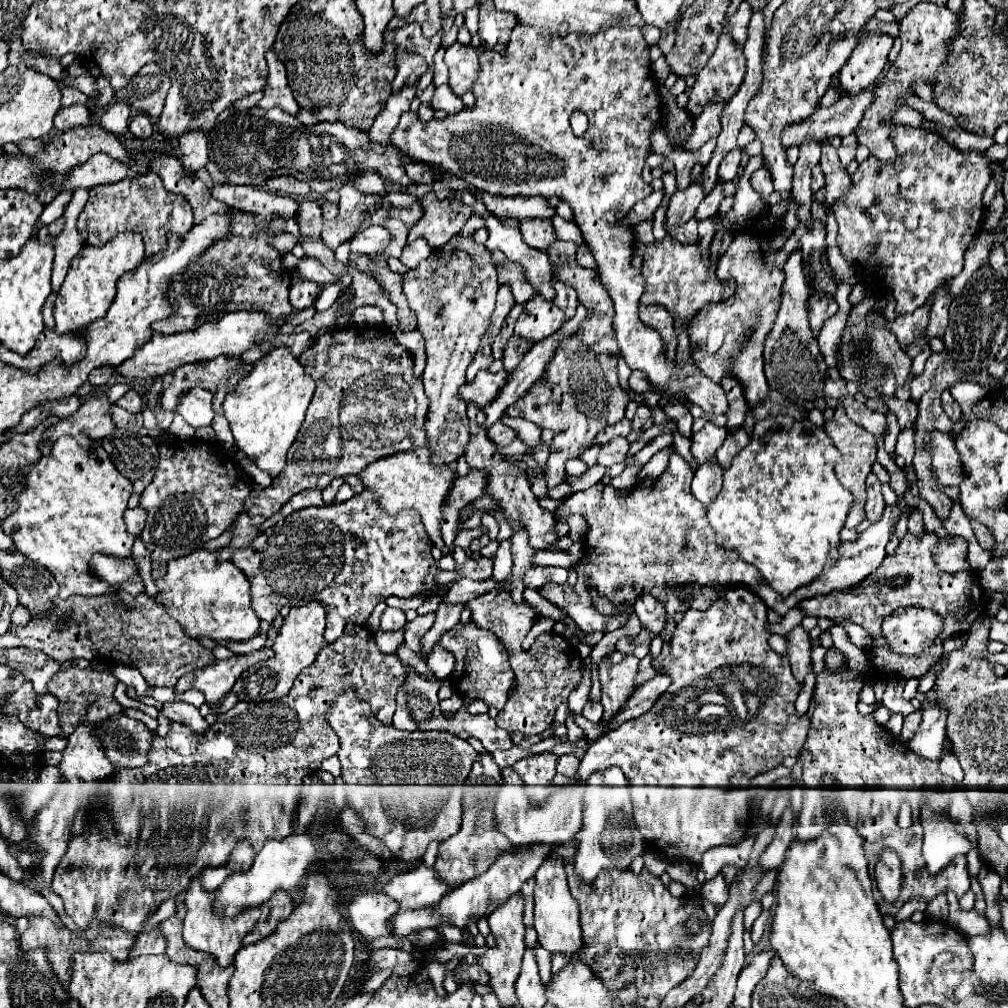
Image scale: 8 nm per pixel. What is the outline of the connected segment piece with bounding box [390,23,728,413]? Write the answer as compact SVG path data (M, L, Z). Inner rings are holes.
M518 23L516 29L512 31L512 37L510 37L506 55L500 55L500 53L496 53L496 51L484 51L484 53L480 55L480 75L478 75L478 81L476 81L474 87L472 87L472 93L474 93L474 97L476 97L476 103L474 103L472 107L462 109L462 111L456 113L454 117L430 119L430 121L424 123L424 121L418 119L416 113L406 111L406 113L402 115L398 127L396 127L394 133L390 135L390 143L392 143L396 149L400 149L402 153L406 153L410 159L422 161L422 163L434 163L434 165L440 167L442 171L446 171L446 173L450 173L450 175L454 175L454 177L460 177L460 179L464 179L466 183L474 185L476 189L482 189L482 191L492 193L492 195L508 195L508 197L514 197L514 195L522 195L522 197L542 195L544 199L560 197L560 199L568 201L570 207L572 207L572 211L574 211L574 221L576 221L576 225L580 227L582 237L584 237L584 241L586 241L586 245L588 245L588 249L590 249L590 253L592 253L592 257L594 257L594 261L596 261L596 265L598 265L600 283L604 285L604 289L608 291L608 295L610 295L610 299L612 299L612 303L614 303L614 313L616 313L616 315L614 315L614 325L612 325L612 329L614 329L614 333L616 333L616 339L618 339L618 345L620 345L620 353L622 353L626 365L628 365L630 369L642 369L642 371L648 375L648 379L652 381L652 385L654 385L660 393L664 393L664 395L684 393L688 401L692 401L694 405L702 405L702 409L704 409L706 413L726 413L728 403L726 403L726 397L724 397L722 387L720 387L718 383L710 381L708 377L706 377L706 381L694 381L692 377L694 377L696 373L702 373L702 371L700 371L696 365L692 365L692 363L686 363L686 365L680 367L676 361L668 361L668 359L664 357L664 343L662 343L660 335L658 335L652 327L644 325L644 323L640 321L640 317L638 317L638 301L640 301L642 293L644 293L646 281L644 281L640 269L632 267L634 233L632 233L630 225L620 223L620 221L630 213L630 209L632 209L638 201L646 199L646 197L652 193L652 185L648 185L648 183L642 181L642 169L644 169L644 165L646 165L646 157L652 153L652 143L650 143L652 133L654 133L656 129L664 129L664 127L662 127L662 113L660 113L658 85L656 85L656 81L652 79L652 75L650 75L648 45L646 45L646 41L642 39L640 27L614 25L612 29L608 29L606 33L596 35L596 37L580 37L580 35L566 35L566 37L560 37L560 35L538 35L538 33L534 31L534 27ZM574 111L582 111L582 113L588 115L590 127L588 127L588 131L586 131L584 137L576 137L576 135L572 133L572 129L570 129L570 115L572 115Z

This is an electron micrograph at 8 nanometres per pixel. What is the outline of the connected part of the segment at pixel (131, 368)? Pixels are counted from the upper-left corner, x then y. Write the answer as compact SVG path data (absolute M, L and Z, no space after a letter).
M228 313L224 315L216 325L202 325L196 331L178 333L178 335L162 335L152 333L150 341L144 343L136 353L116 367L116 373L128 379L150 379L158 375L166 375L168 371L174 371L180 365L194 363L198 359L216 359L220 355L226 357L242 357L244 351L248 351L252 345L258 345L268 353L270 339L278 335L278 325L268 325L264 313Z

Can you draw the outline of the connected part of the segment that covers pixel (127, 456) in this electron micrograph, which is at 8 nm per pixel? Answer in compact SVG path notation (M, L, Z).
M114 433L102 439L102 447L108 451L114 467L132 483L134 495L130 495L128 507L136 507L140 493L150 485L158 465L158 445L148 435L140 433Z

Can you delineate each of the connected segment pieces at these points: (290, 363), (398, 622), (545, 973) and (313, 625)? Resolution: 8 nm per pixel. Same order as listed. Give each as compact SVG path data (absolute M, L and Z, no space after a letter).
M278 347L260 359L252 373L240 379L234 391L224 397L222 409L236 439L236 447L244 451L248 459L258 465L258 469L270 473L272 479L282 473L286 465L286 453L300 431L312 395L312 377L308 377L288 347Z
M388 607L380 617L380 629L382 631L394 631L394 629L400 629L404 625L406 625L406 617L404 617L402 609Z
M536 945L536 961L538 961L538 967L540 967L540 977L544 981L544 985L548 985L548 979L552 979L552 971L550 971L550 953Z
M310 601L300 607L292 607L290 613L284 617L284 625L274 641L274 657L266 659L262 667L252 665L246 673L242 673L232 687L232 691L238 695L240 701L270 701L270 699L280 699L284 697L298 673L304 667L310 667L322 647L328 645L324 639L324 625L326 625L326 611L322 603Z

